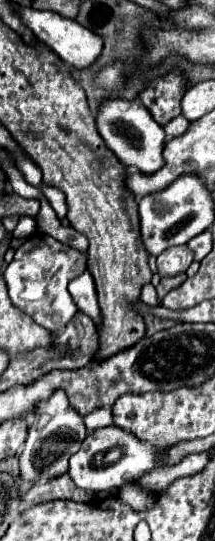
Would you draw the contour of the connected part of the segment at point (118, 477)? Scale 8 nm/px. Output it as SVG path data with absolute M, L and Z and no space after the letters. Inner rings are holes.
M109 425L103 429L95 429L87 435L81 449L69 459L71 479L73 483L83 491L117 491L123 485L131 485L139 481L143 475L165 467L165 455L171 447L159 449L157 445L151 445L147 441L139 441L133 433L127 433L125 429L119 429L117 425ZM113 449L121 451L121 457L117 461L109 461L109 453Z

